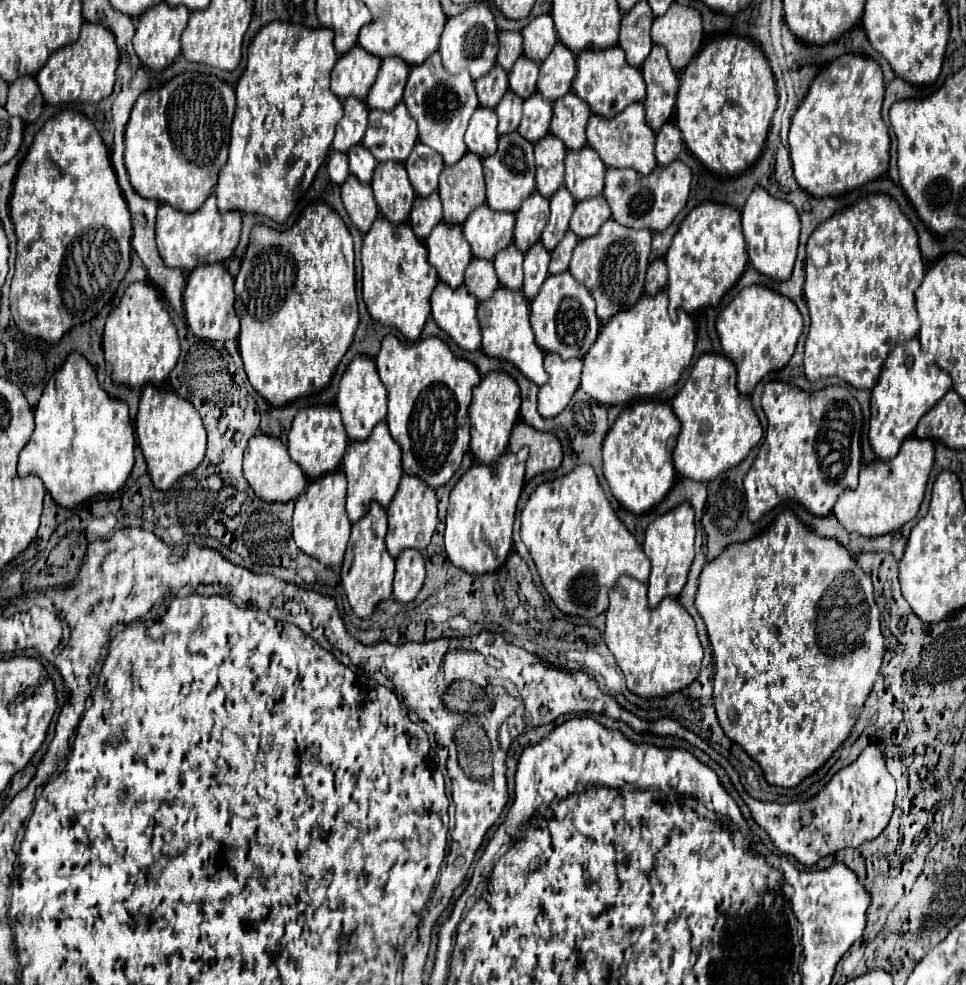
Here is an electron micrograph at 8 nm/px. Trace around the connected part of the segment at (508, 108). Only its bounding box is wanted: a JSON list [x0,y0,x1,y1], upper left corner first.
[496,91,522,133]

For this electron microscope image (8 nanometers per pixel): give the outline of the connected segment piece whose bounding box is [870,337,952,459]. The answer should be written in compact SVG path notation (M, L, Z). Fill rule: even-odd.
M912 337L908 341L898 343L888 359L882 365L882 373L878 383L872 389L872 419L870 419L870 443L874 453L880 459L890 459L898 453L902 441L914 435L918 419L932 409L946 391L950 391L950 375L930 363L924 361L924 353L918 345L918 339Z

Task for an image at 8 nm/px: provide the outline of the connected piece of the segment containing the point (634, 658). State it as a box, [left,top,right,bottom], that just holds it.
[604,575,702,697]

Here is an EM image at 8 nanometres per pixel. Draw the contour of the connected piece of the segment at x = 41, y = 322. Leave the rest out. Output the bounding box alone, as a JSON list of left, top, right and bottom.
[10,111,132,343]

